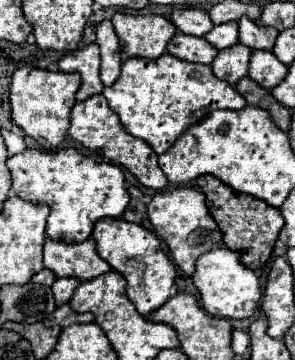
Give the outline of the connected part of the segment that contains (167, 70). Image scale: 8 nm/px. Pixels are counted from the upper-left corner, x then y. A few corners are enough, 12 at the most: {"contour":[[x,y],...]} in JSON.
{"contour":[[171,54],[129,58],[103,90],[157,154],[245,98]]}

